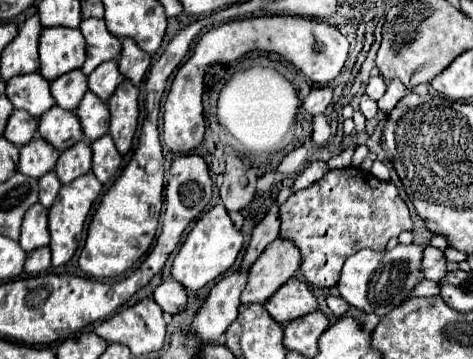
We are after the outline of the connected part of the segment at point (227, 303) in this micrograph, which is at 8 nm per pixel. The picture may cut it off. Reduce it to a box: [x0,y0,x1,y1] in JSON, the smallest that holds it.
[191,271,247,343]

